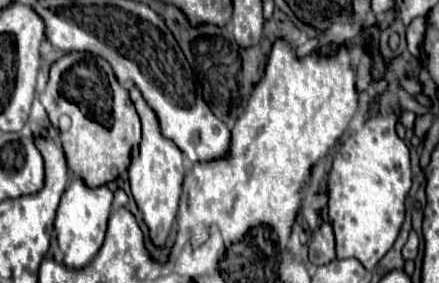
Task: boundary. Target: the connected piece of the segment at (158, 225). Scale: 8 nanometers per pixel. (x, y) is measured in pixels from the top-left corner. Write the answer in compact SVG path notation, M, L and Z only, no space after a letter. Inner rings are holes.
M129 86L129 96L137 108L137 114L143 124L143 140L139 144L139 156L133 156L131 166L129 166L129 186L131 194L137 202L137 208L143 214L143 220L149 228L151 242L157 248L163 248L167 242L167 236L171 232L171 226L177 216L177 204L179 204L179 194L181 194L181 184L183 184L183 152L167 138L161 136L159 132L159 122L155 112L149 108L149 104L143 100L141 92L135 86Z

